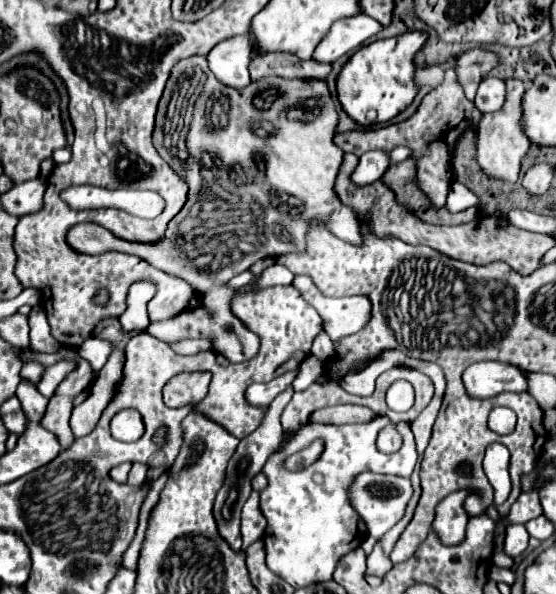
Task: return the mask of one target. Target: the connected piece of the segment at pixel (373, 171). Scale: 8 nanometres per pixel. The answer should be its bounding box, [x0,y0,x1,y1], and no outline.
[353,150,391,184]

